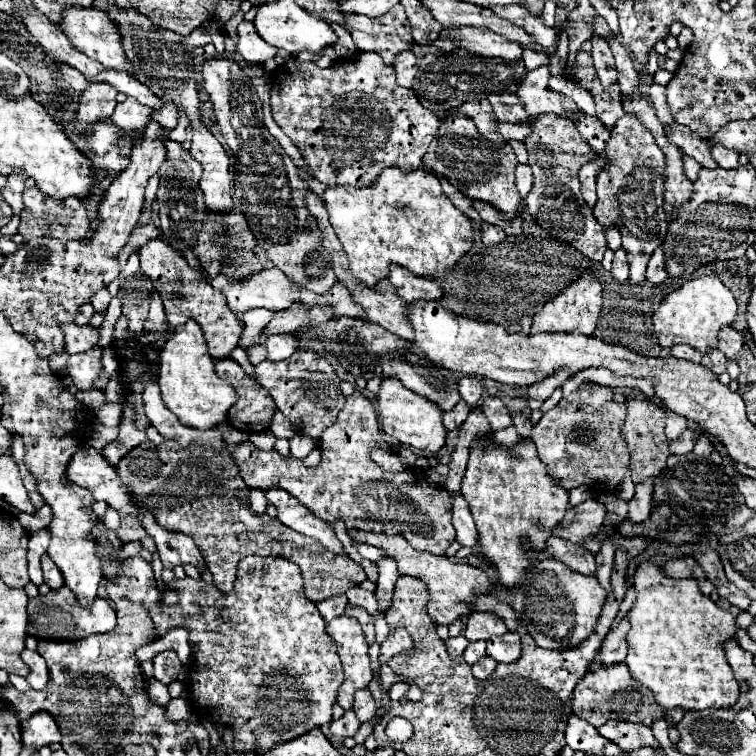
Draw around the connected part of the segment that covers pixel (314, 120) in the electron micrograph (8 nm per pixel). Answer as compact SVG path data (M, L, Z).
M360 51L356 53L354 57L350 59L336 59L330 67L318 67L314 61L294 61L290 59L288 63L280 65L274 73L272 73L272 115L274 115L274 121L280 125L280 129L292 139L292 143L298 147L302 159L306 161L310 173L322 181L324 185L334 185L334 183L342 183L342 185L370 185L370 181L374 181L374 177L378 177L378 173L382 173L382 169L386 167L392 167L392 165L398 165L402 171L412 171L412 169L418 169L422 167L422 155L426 153L430 141L434 139L436 131L438 131L438 117L428 111L416 97L416 93L412 89L406 89L406 87L400 87L396 83L396 71L392 65L386 65L382 61L382 57L374 51Z

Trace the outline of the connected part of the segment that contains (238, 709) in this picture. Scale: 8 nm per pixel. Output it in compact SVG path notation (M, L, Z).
M246 557L238 565L238 577L236 577L232 593L222 593L210 583L194 581L190 577L178 579L176 583L170 583L170 587L180 591L178 605L164 607L164 609L160 605L156 605L154 609L150 609L150 615L152 615L152 621L156 625L156 637L162 637L172 627L188 627L190 629L190 643L196 645L196 649L194 649L194 661L188 665L186 687L188 687L188 693L190 693L188 703L198 715L212 719L216 725L232 725L234 739L238 741L238 747L240 749L256 749L256 753L260 753L262 749L268 749L270 745L276 745L278 741L288 741L290 737L298 737L298 735L302 735L302 733L306 733L314 727L320 727L320 725L332 721L332 705L336 703L336 695L338 695L338 689L344 681L344 673L342 673L342 665L340 665L340 659L338 659L338 653L336 653L336 645L326 631L326 621L318 613L316 603L312 603L304 595L302 575L300 575L298 565L294 565L286 559L280 559L280 557Z

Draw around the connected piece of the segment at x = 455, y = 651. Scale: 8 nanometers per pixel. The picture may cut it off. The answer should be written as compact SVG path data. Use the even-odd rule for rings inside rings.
M458 635L458 637L450 637L450 639L446 641L446 649L448 649L448 655L450 655L450 657L460 657L460 655L464 653L466 645L468 645L468 639L466 639L464 635Z

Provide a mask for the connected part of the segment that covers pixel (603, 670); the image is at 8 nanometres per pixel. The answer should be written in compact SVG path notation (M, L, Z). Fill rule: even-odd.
M618 663L612 667L598 667L596 671L590 671L576 685L572 693L572 711L584 721L592 723L594 727L600 727L608 719L652 725L654 721L664 717L664 709L654 701L654 695L650 693L650 689L646 689L644 685L640 685L628 675L626 663Z

